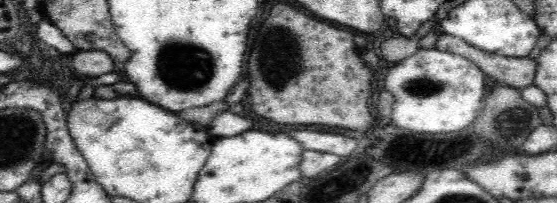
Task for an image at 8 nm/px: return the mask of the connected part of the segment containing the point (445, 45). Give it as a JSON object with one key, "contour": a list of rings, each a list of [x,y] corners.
{"contour":[[[438,35],[436,49],[466,57],[468,61],[474,61],[474,65],[478,65],[488,79],[498,81],[504,87],[512,87],[516,91],[522,91],[528,85],[534,85],[538,63],[532,59],[526,59],[526,57],[518,59],[518,57],[502,57],[502,55],[484,53],[480,49],[470,47],[462,39],[450,37],[450,35]]]}

